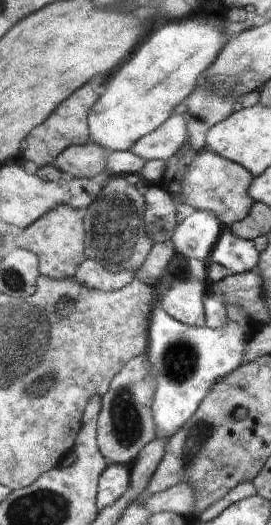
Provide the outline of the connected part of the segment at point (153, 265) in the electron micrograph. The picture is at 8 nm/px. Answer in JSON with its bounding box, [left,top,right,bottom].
[135,238,176,287]

